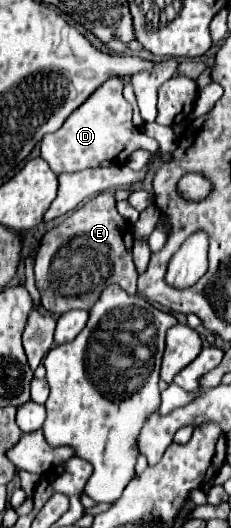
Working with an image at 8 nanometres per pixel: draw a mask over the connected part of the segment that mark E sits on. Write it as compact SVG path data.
M102 192L82 204L60 226L46 232L34 258L34 278L42 306L52 314L80 308L90 310L100 292L112 284L128 294L136 294L138 272L132 262L134 228L118 210L114 192Z

